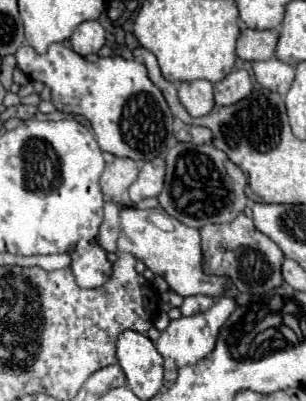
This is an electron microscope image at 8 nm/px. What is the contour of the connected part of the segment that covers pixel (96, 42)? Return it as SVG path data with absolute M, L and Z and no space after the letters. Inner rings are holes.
M97 20L79 24L71 36L71 48L81 56L99 52L103 44L105 44L105 30Z

